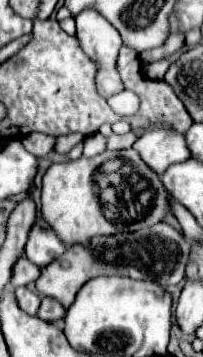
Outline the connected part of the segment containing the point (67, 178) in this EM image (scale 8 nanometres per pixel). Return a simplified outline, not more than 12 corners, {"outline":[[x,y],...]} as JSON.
{"outline":[[108,154],[52,164],[40,214],[66,246],[114,234],[92,174]]}

